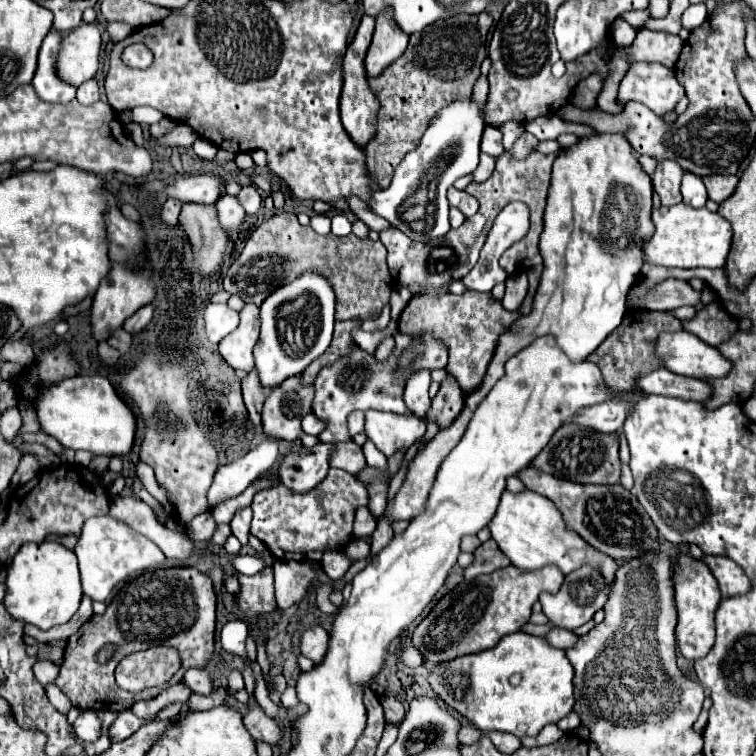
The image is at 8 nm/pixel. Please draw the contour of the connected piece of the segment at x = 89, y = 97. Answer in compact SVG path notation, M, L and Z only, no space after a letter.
M88 80L84 84L78 86L78 102L84 104L84 106L90 106L94 102L98 102L100 94L98 94L98 84L96 80Z

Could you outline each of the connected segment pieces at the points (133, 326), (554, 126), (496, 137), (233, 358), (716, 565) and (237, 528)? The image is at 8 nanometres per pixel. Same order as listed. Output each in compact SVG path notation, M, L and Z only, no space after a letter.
M146 304L142 306L138 312L134 312L126 322L124 322L124 330L126 332L140 332L150 320L152 320L152 312L154 312L154 306L152 304Z
M542 116L538 120L532 120L526 124L526 130L532 132L538 140L554 140L562 132L572 132L576 136L590 134L592 128L586 124L572 124L572 122L562 122L558 116Z
M486 126L484 128L484 134L482 134L482 144L480 144L482 152L484 154L490 154L490 156L500 156L504 152L502 148L502 132L494 126Z
M244 304L240 310L240 324L234 332L230 332L220 344L218 352L220 356L234 368L234 370L252 370L254 368L254 356L252 348L258 340L258 330L260 330L260 312L258 306L254 304Z
M704 556L702 560L708 564L714 578L718 580L722 598L744 594L752 588L750 580L744 576L742 568L738 564L734 564L734 560L722 558L722 556Z
M242 508L234 514L232 522L230 522L230 528L232 528L232 534L240 540L242 546L248 544L248 538L250 538L250 520L252 520L252 510L250 508Z

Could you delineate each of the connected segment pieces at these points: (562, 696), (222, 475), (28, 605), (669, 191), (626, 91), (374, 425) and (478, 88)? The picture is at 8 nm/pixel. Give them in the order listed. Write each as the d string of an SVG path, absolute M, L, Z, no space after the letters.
M526 632L508 634L490 650L458 656L454 660L448 660L446 664L434 664L428 668L430 688L452 710L468 718L482 732L498 730L498 732L510 732L518 738L538 734L546 724L556 724L572 710L574 706L572 678L574 678L574 668L568 662L564 650L552 648L544 642L544 638L530 636Z
M264 436L264 440L256 448L252 448L244 458L220 466L208 490L210 506L216 506L226 498L244 492L250 484L260 480L274 466L276 458L278 458L278 440Z
M44 540L42 544L24 544L8 568L6 586L6 610L16 620L24 620L42 630L68 622L76 614L82 598L82 582L76 556L70 548L56 540Z
M660 160L658 162L656 172L652 176L652 184L654 184L654 190L658 192L664 206L672 206L672 204L682 202L680 184L682 184L684 174L686 174L686 170L680 168L680 164L674 160Z
M634 64L620 82L618 102L642 102L654 114L664 116L684 98L684 88L678 84L672 70L662 64Z
M370 410L364 412L364 416L366 416L364 434L386 456L392 456L396 450L412 446L426 432L424 420L416 418L414 414L398 416L394 412Z
M480 76L473 87L473 97L478 102L483 118L485 118L485 103L489 93L487 77Z

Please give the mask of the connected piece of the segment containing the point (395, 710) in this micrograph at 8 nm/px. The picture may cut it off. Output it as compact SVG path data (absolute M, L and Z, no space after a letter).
M384 696L382 698L382 706L384 706L384 714L386 714L388 722L394 722L394 724L402 722L402 718L404 718L404 706L396 698Z

